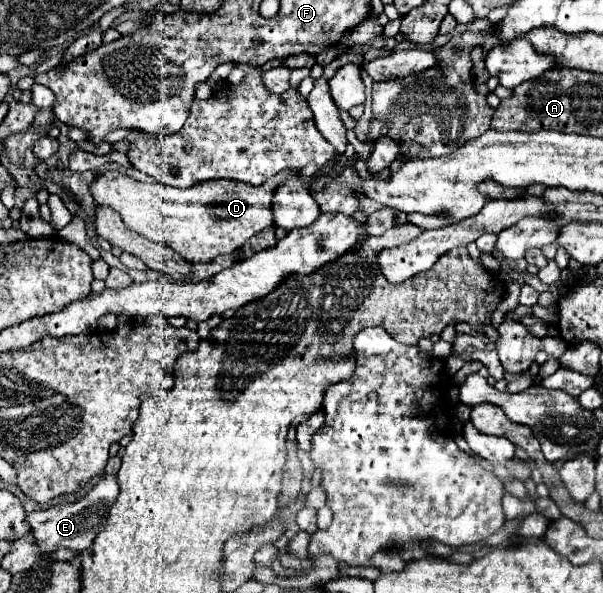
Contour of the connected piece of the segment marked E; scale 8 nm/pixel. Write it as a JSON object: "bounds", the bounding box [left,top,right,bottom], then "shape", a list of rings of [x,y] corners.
{"bounds":[25,475,119,553],"shape":[[[103,475],[99,485],[95,485],[83,499],[67,505],[57,505],[47,511],[29,513],[25,523],[29,525],[29,533],[33,535],[35,545],[43,553],[57,551],[57,549],[85,551],[87,545],[91,545],[93,539],[103,531],[103,525],[107,525],[107,509],[113,505],[117,493],[119,493],[119,485],[115,481],[115,475]]]}

